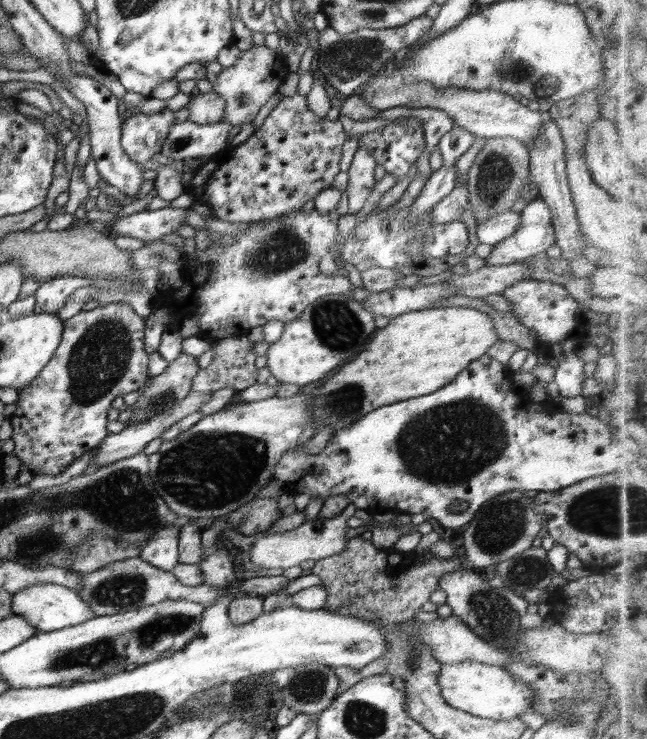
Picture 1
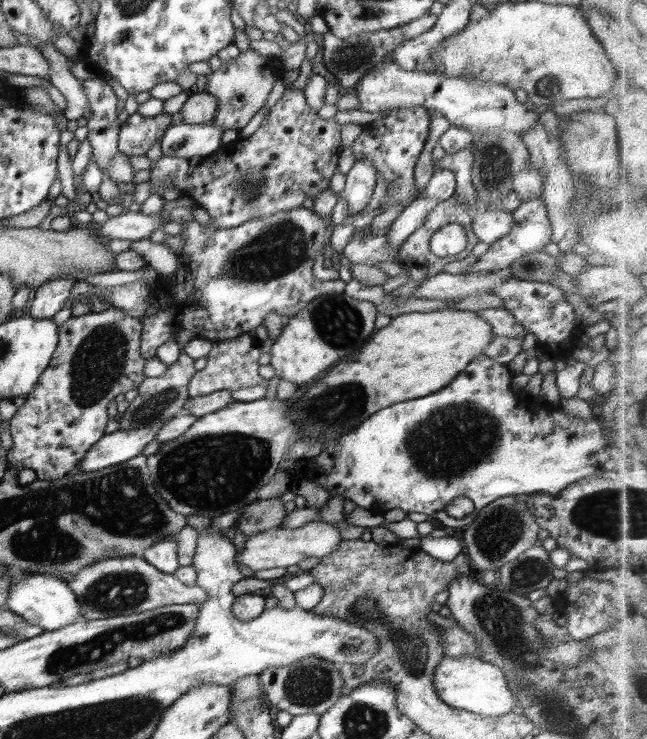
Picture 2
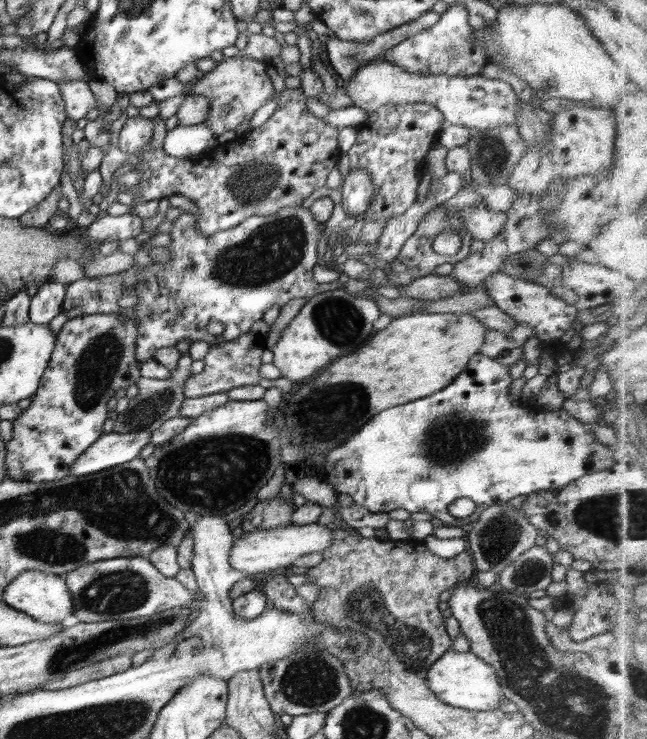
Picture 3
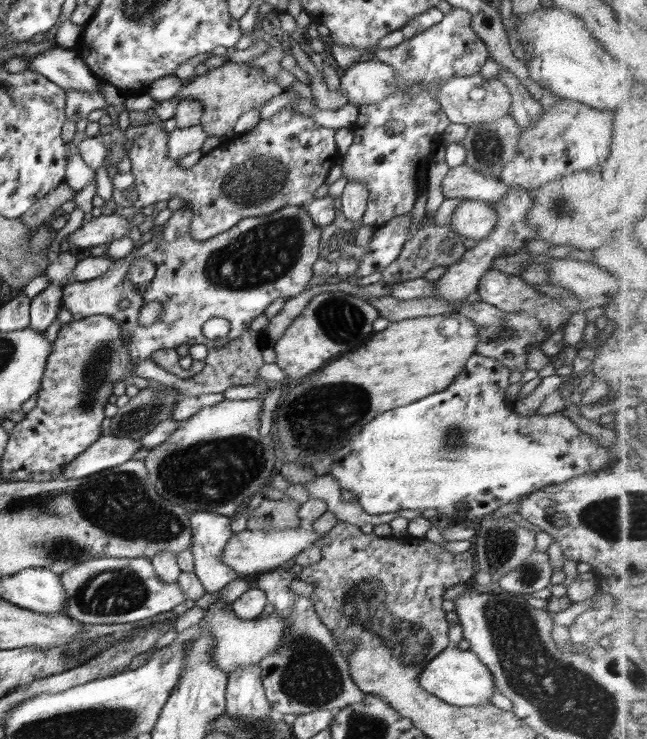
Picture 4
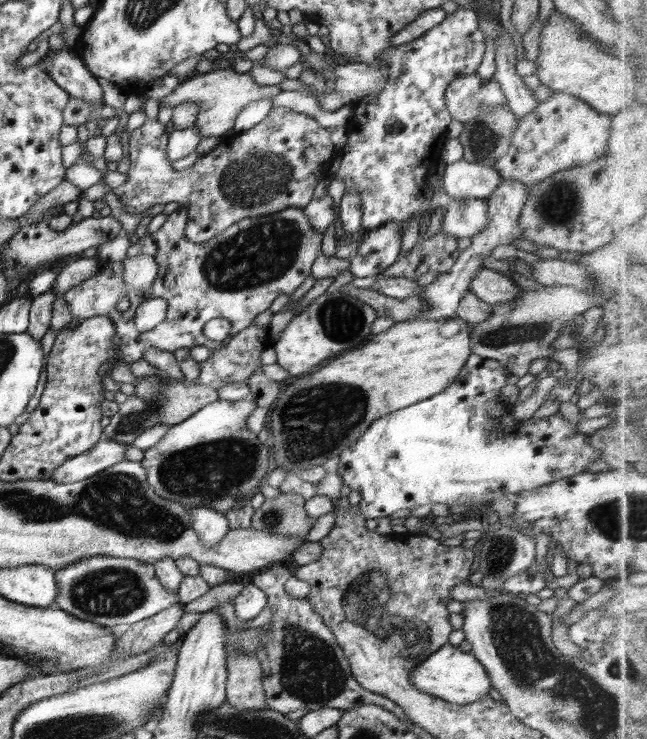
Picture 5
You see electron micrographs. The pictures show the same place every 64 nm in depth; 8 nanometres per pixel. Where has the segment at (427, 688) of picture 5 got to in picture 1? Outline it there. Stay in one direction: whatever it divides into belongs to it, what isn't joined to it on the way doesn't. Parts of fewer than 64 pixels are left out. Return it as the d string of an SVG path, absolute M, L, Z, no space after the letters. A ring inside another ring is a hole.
M474 661L442 664L438 684L441 696L449 706L476 717L499 721L520 717L521 713L531 711L532 688L524 680L516 680L504 667Z

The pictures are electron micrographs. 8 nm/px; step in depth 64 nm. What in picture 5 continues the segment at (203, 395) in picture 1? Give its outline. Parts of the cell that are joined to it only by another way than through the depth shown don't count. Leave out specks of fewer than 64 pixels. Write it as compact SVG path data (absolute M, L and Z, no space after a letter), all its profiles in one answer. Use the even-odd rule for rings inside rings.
M103 437L92 446L92 450L69 458L60 464L55 471L52 471L51 479L54 482L72 483L90 478L101 470L126 459L126 446L124 442L116 442L116 440Z

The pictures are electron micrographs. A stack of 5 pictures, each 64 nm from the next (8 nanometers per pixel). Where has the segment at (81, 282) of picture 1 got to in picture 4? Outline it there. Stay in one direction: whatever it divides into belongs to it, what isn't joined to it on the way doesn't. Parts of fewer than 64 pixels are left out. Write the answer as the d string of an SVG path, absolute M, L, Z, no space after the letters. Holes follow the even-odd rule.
M50 283L31 300L29 308L30 324L34 330L45 332L46 328L56 320L62 302L61 284Z

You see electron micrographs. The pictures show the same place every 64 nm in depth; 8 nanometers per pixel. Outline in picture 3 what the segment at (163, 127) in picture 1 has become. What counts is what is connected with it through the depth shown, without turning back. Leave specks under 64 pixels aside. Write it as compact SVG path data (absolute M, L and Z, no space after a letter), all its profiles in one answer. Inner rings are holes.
M141 117L127 118L122 132L118 134L120 150L126 154L138 154L153 138L156 138L154 130L156 126L150 119Z

